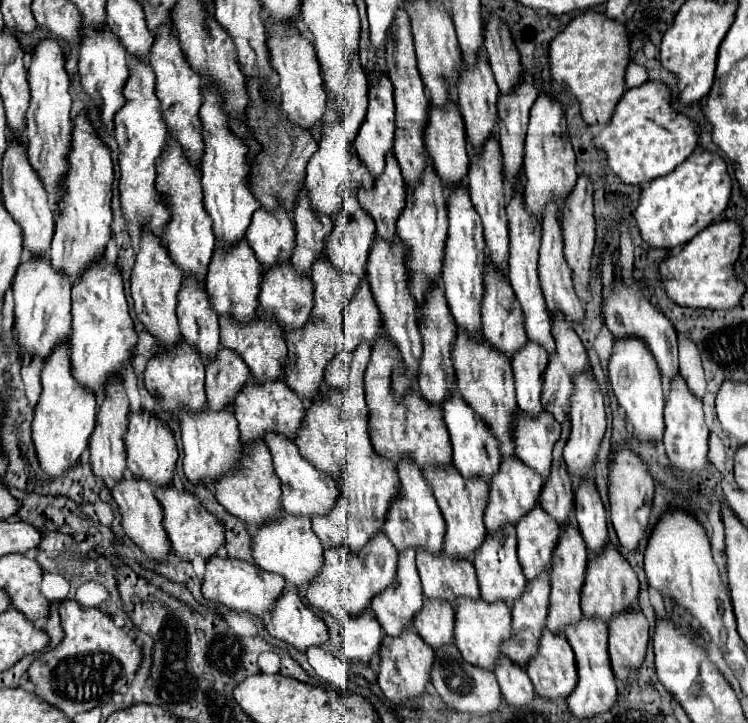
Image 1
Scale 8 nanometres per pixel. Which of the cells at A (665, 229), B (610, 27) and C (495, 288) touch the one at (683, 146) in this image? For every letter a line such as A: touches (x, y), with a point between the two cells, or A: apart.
A: touches (669, 171)
B: touches (614, 109)
C: apart

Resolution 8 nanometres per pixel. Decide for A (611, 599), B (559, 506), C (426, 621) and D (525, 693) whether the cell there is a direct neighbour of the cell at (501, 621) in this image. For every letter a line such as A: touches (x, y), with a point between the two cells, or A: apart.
A: apart
B: apart
C: touches (454, 623)
D: touches (496, 663)

